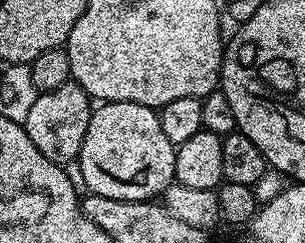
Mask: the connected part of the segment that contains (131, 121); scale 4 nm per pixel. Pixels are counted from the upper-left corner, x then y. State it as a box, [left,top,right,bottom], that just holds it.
[76,101,175,201]

